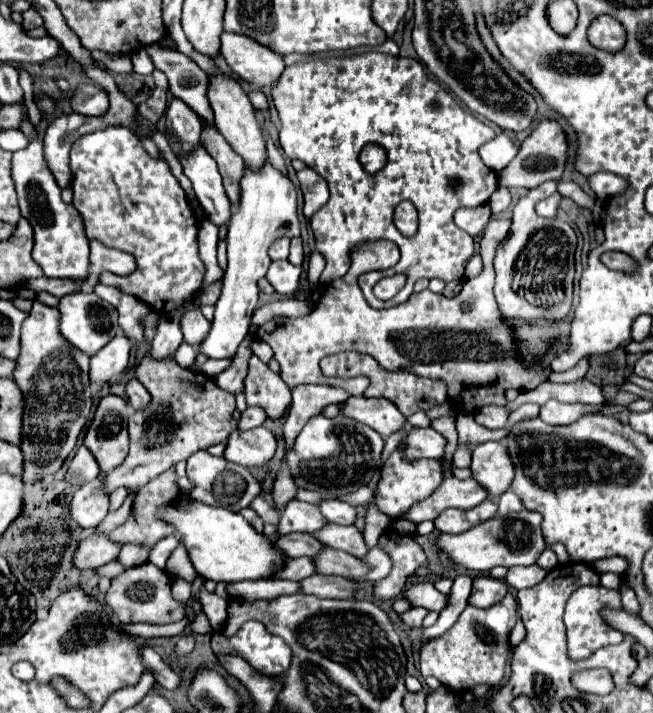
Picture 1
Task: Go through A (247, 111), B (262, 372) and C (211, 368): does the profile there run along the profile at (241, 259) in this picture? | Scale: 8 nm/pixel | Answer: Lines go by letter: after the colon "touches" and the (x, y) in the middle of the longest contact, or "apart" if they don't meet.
A: touches (255, 168)
B: apart
C: touches (221, 358)

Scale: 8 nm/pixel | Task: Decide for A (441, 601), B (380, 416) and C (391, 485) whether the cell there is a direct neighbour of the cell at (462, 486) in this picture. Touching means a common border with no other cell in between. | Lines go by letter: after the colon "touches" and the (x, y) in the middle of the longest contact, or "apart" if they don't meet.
A: apart
B: apart
C: touches (427, 497)

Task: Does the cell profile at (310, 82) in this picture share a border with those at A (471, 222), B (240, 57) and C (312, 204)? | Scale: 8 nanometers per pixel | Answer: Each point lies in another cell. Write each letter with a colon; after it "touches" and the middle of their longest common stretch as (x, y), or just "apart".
A: touches (458, 226)
B: touches (280, 76)
C: touches (328, 189)

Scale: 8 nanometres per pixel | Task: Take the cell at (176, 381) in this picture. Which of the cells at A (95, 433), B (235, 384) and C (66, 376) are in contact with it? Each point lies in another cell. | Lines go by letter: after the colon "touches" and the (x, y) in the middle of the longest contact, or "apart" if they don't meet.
A: touches (129, 442)
B: touches (221, 387)
C: apart

